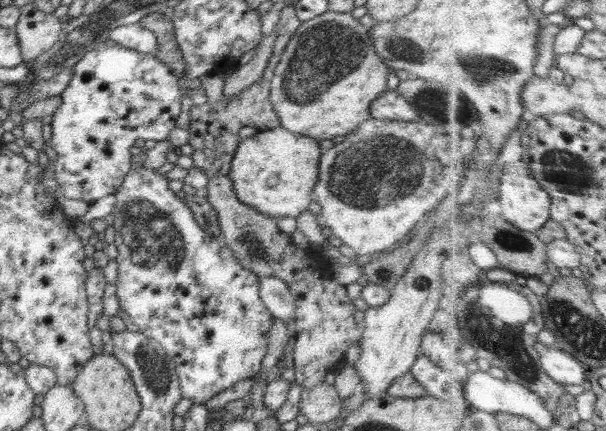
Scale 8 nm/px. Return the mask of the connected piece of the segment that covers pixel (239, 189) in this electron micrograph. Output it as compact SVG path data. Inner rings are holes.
M282 126L258 131L250 138L240 140L227 176L234 184L234 193L242 204L272 218L296 218L313 201L312 190L318 182L321 154L318 140L294 134ZM272 176L278 176L278 184L274 186L268 184Z

